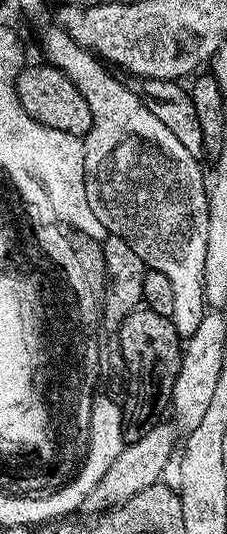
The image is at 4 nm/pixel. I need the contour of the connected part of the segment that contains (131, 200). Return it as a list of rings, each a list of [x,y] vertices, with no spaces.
[[[53,24],[53,26],[46,27],[40,34],[40,46],[44,49],[45,56],[48,57],[45,58],[47,65],[61,70],[72,81],[74,88],[78,88],[78,92],[82,92],[82,96],[86,96],[86,104],[90,104],[92,127],[90,128],[90,132],[83,137],[85,148],[85,188],[90,208],[95,216],[98,216],[102,220],[104,229],[108,234],[113,234],[122,240],[126,240],[126,244],[130,244],[130,248],[134,248],[134,252],[138,252],[138,256],[144,261],[147,269],[163,272],[170,279],[170,285],[174,287],[174,316],[172,317],[174,328],[180,334],[181,339],[186,340],[190,336],[194,336],[194,332],[198,329],[198,324],[202,324],[206,313],[206,303],[204,301],[204,269],[206,268],[206,228],[208,227],[208,186],[206,185],[206,174],[204,178],[203,172],[200,171],[201,159],[197,155],[187,151],[178,141],[178,136],[174,136],[174,132],[170,132],[170,128],[166,128],[166,124],[162,124],[162,120],[158,120],[158,116],[154,116],[154,112],[150,112],[150,108],[144,106],[143,98],[140,97],[139,93],[133,87],[131,90],[130,87],[123,86],[118,79],[112,78],[113,71],[105,63],[96,58],[95,55],[81,48],[64,31],[63,26]]]

